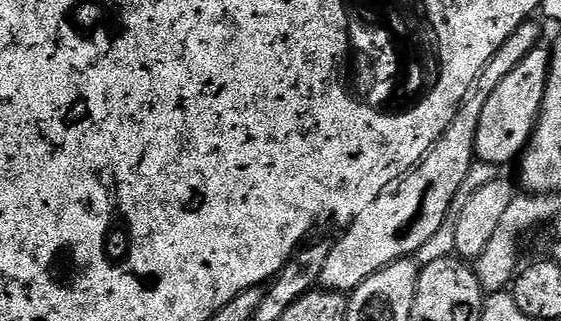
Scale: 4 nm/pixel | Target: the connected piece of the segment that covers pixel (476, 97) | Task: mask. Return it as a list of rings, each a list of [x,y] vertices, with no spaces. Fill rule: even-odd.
[[[529,19],[493,54],[493,58],[485,66],[481,74],[469,86],[453,122],[441,134],[439,141],[425,154],[425,158],[416,168],[410,168],[405,175],[390,184],[376,198],[373,206],[369,206],[361,215],[356,216],[346,225],[343,237],[332,243],[329,258],[325,258],[325,266],[319,275],[319,284],[324,289],[350,294],[373,274],[377,274],[394,260],[406,260],[414,257],[421,246],[431,244],[439,236],[441,222],[451,215],[451,203],[455,200],[457,190],[465,182],[471,165],[476,163],[475,139],[477,138],[477,122],[481,122],[481,106],[485,106],[489,94],[497,90],[501,78],[529,54],[529,50],[540,47],[539,28],[534,19]]]

